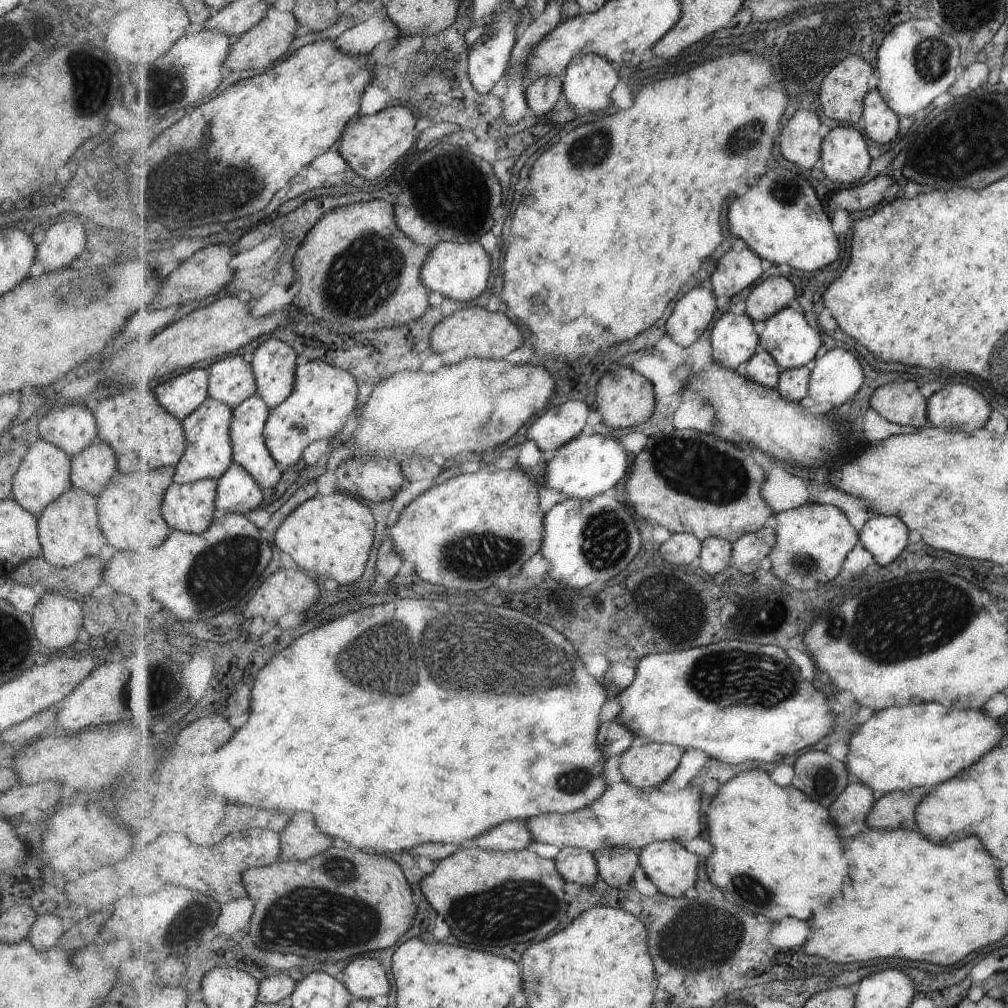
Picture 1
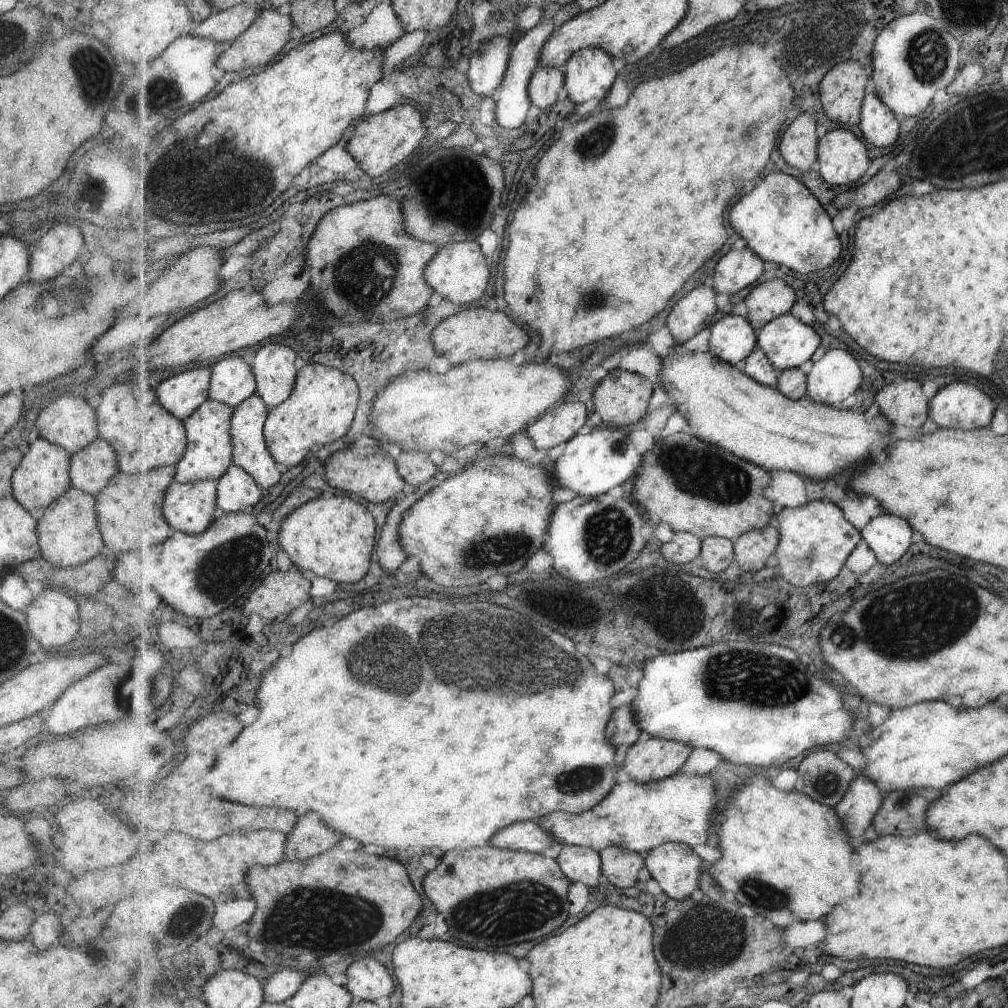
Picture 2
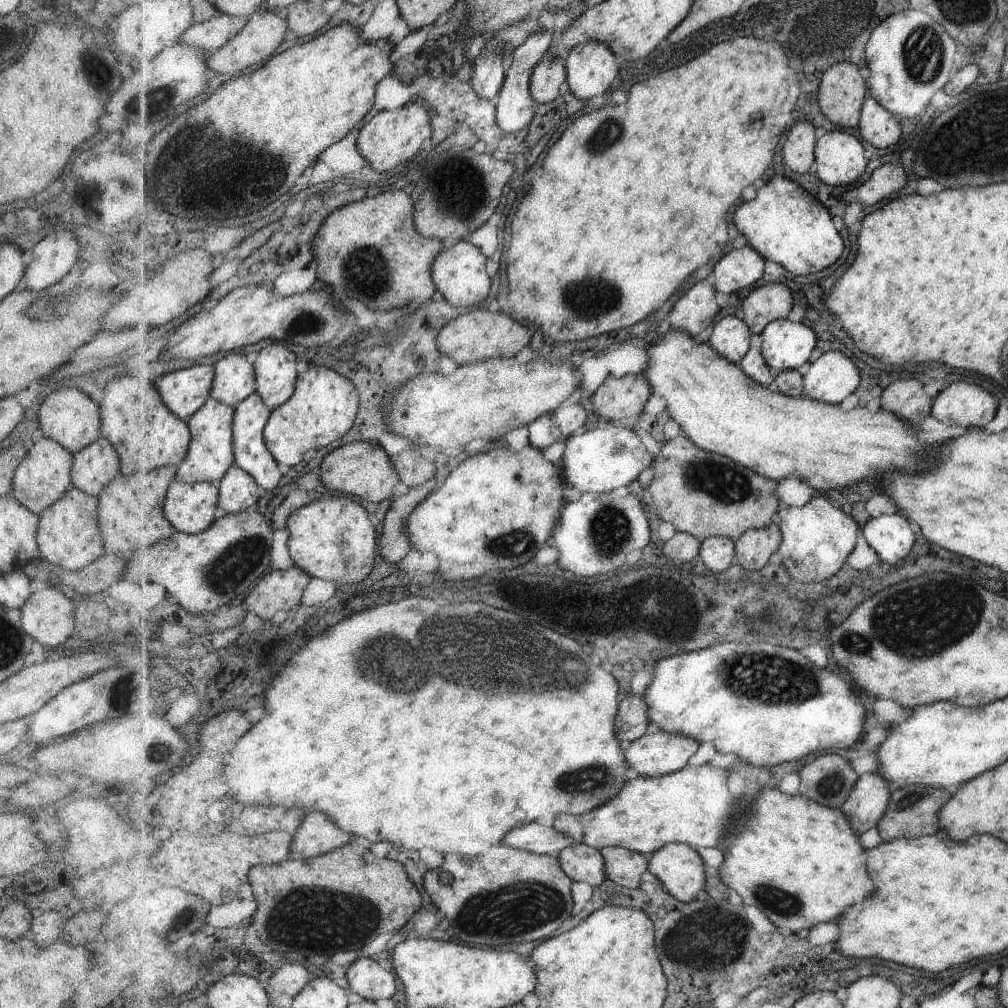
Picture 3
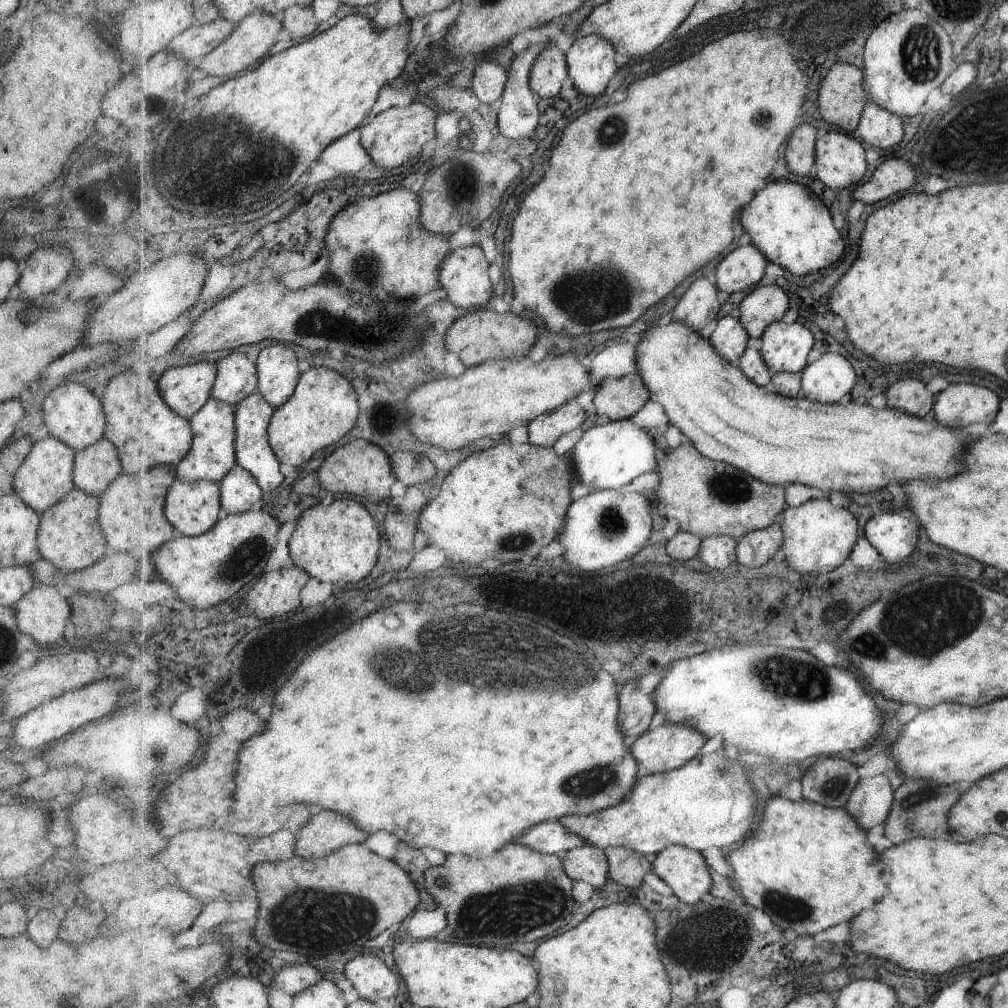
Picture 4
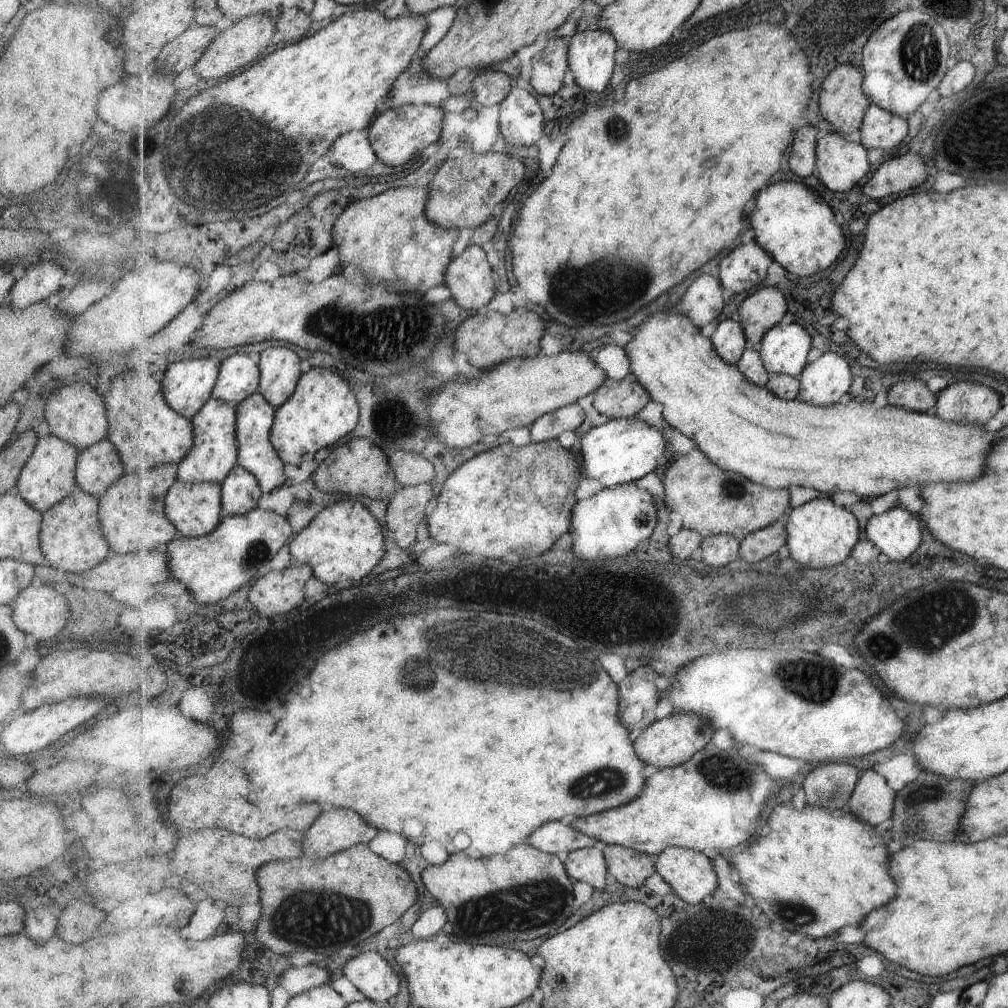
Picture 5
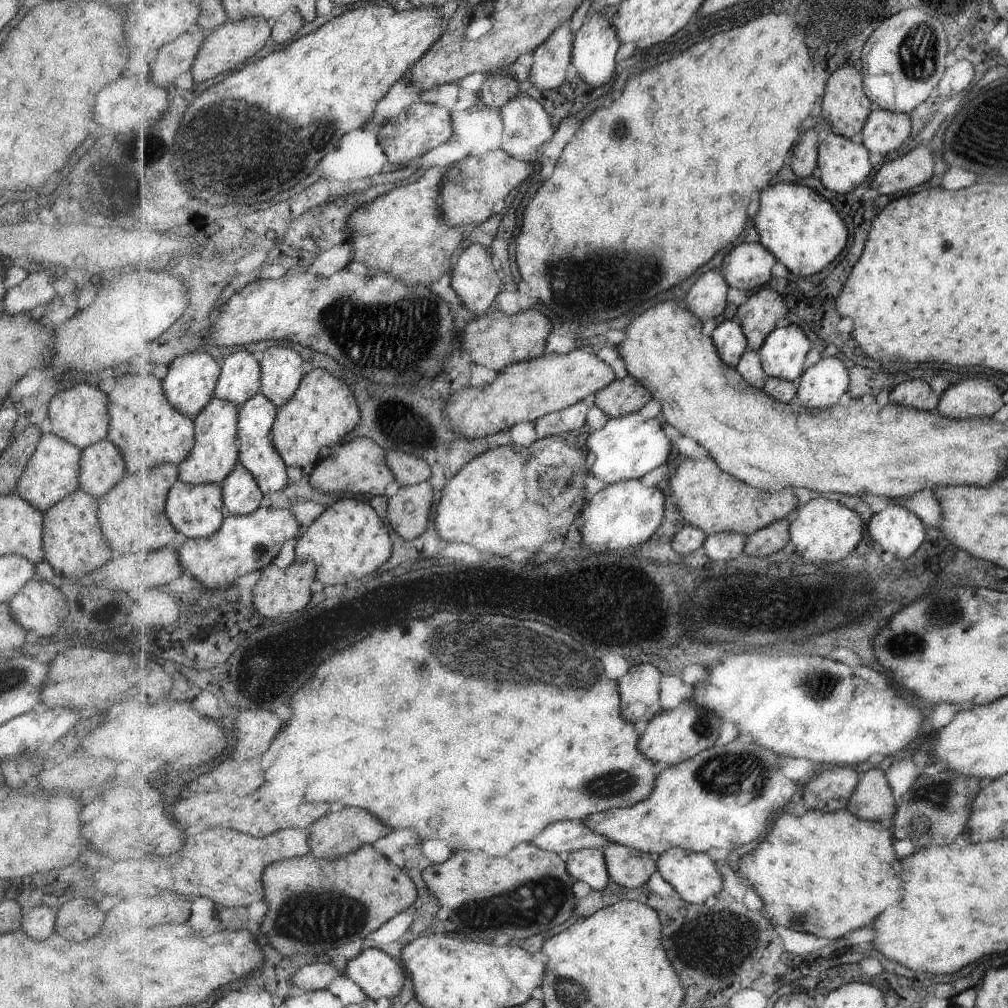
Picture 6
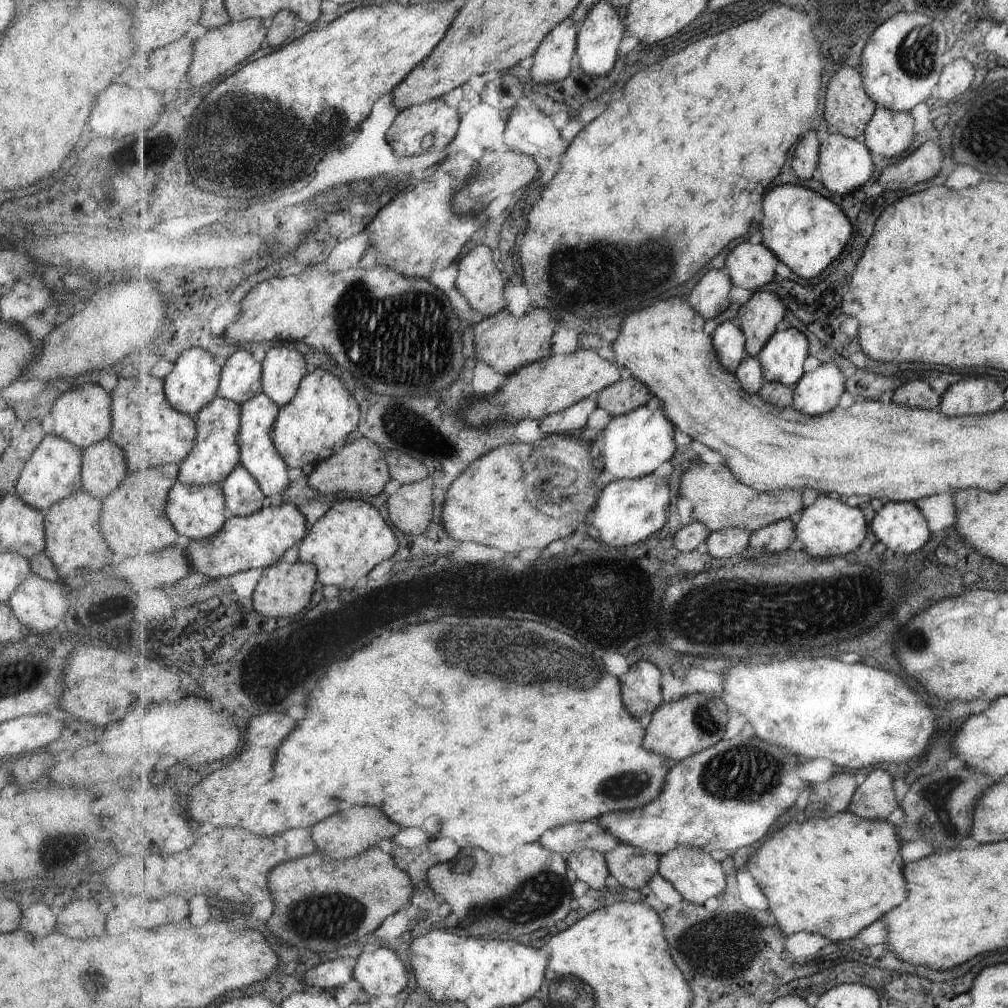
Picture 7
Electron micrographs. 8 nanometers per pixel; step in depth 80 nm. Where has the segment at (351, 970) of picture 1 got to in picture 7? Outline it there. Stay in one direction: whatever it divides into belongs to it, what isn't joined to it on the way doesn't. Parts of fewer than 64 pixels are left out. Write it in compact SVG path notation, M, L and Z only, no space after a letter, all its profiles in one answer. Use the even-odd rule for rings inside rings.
M379 947L373 952L362 953L354 962L354 979L372 996L383 996L383 994L396 995L403 992L409 984L409 970L403 964L403 960L391 949Z

